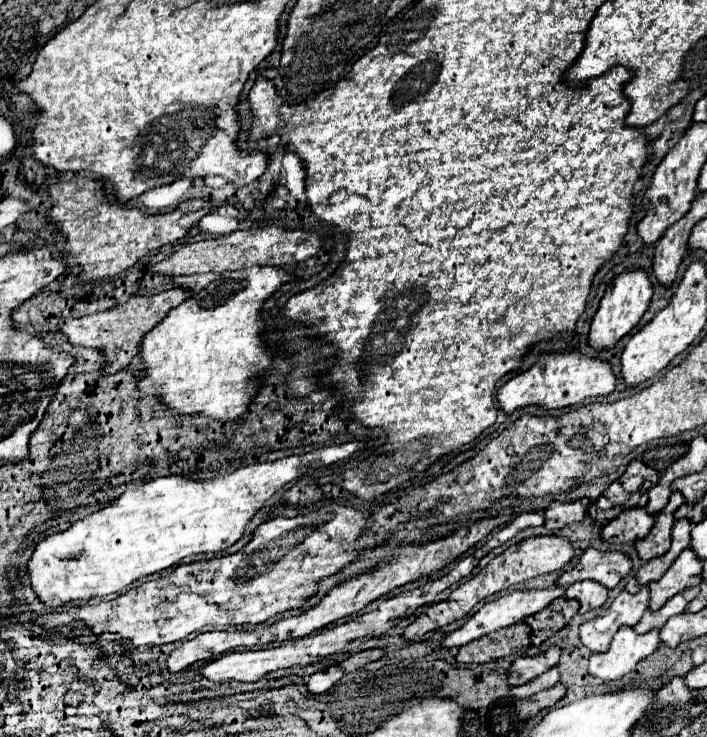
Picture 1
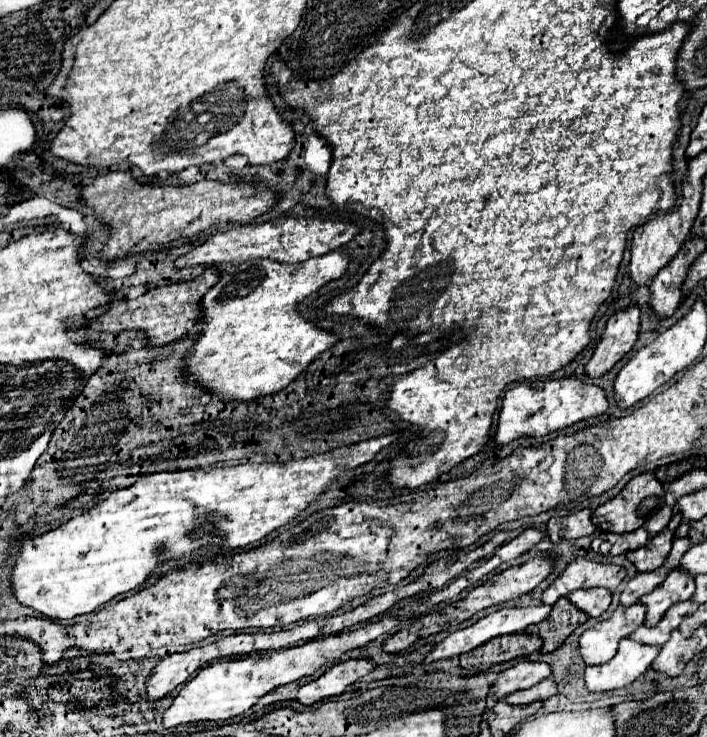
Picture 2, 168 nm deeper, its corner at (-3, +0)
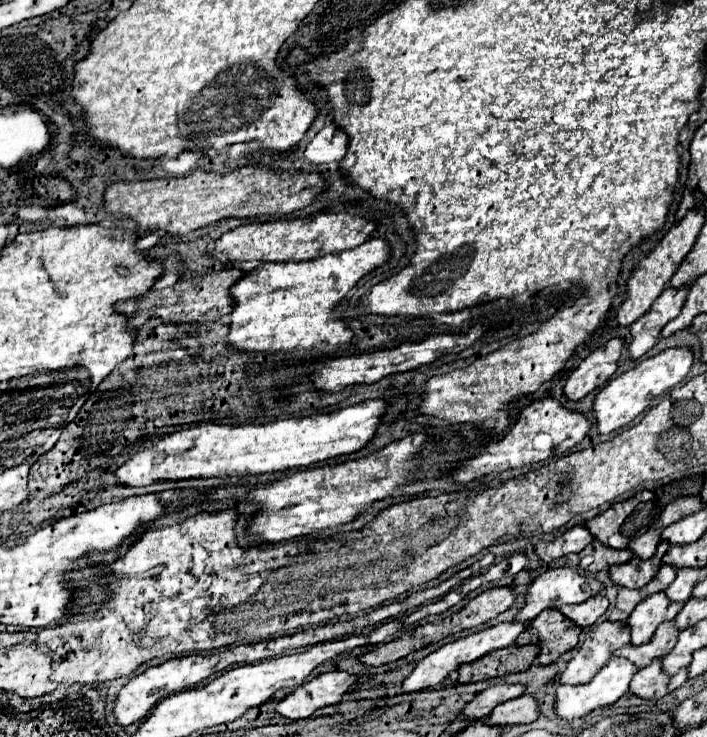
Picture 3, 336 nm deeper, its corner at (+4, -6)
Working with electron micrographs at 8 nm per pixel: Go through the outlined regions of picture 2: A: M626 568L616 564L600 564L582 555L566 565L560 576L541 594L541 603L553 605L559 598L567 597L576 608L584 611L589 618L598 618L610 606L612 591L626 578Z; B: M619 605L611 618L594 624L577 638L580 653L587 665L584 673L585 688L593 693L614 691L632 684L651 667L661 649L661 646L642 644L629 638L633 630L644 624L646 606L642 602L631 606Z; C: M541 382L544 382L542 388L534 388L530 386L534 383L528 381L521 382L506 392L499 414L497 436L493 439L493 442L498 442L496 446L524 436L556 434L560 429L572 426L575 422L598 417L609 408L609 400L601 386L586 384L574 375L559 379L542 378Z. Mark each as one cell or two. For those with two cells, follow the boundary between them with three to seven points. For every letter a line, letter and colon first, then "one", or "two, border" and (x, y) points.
A: two, border (611, 592), (601, 586), (580, 587), (572, 590), (566, 596)
B: two, border (628, 637), (625, 636), (618, 643), (614, 655), (609, 660), (603, 663), (587, 665)
C: one

